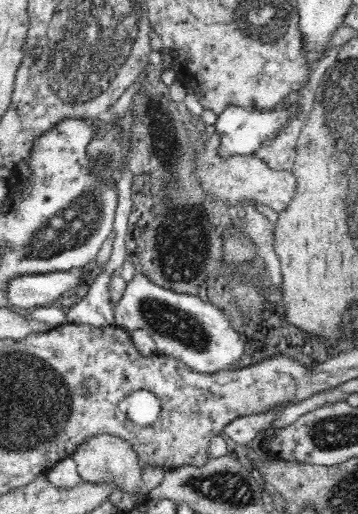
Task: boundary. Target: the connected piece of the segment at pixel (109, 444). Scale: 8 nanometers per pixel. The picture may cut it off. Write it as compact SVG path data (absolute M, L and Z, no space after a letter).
M118 434L88 435L88 438L72 454L72 459L77 464L77 471L81 481L92 483L116 483L124 493L133 494L143 489L140 472L140 458L134 444L129 439Z

